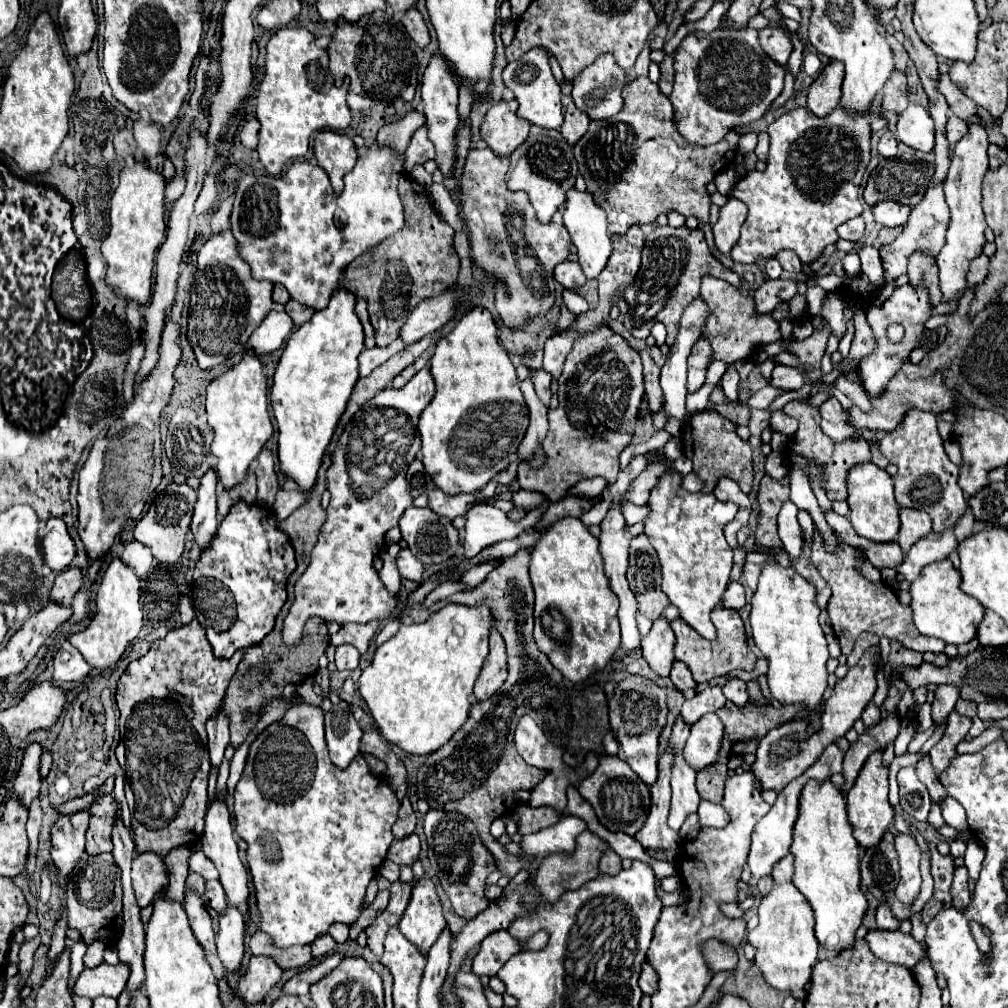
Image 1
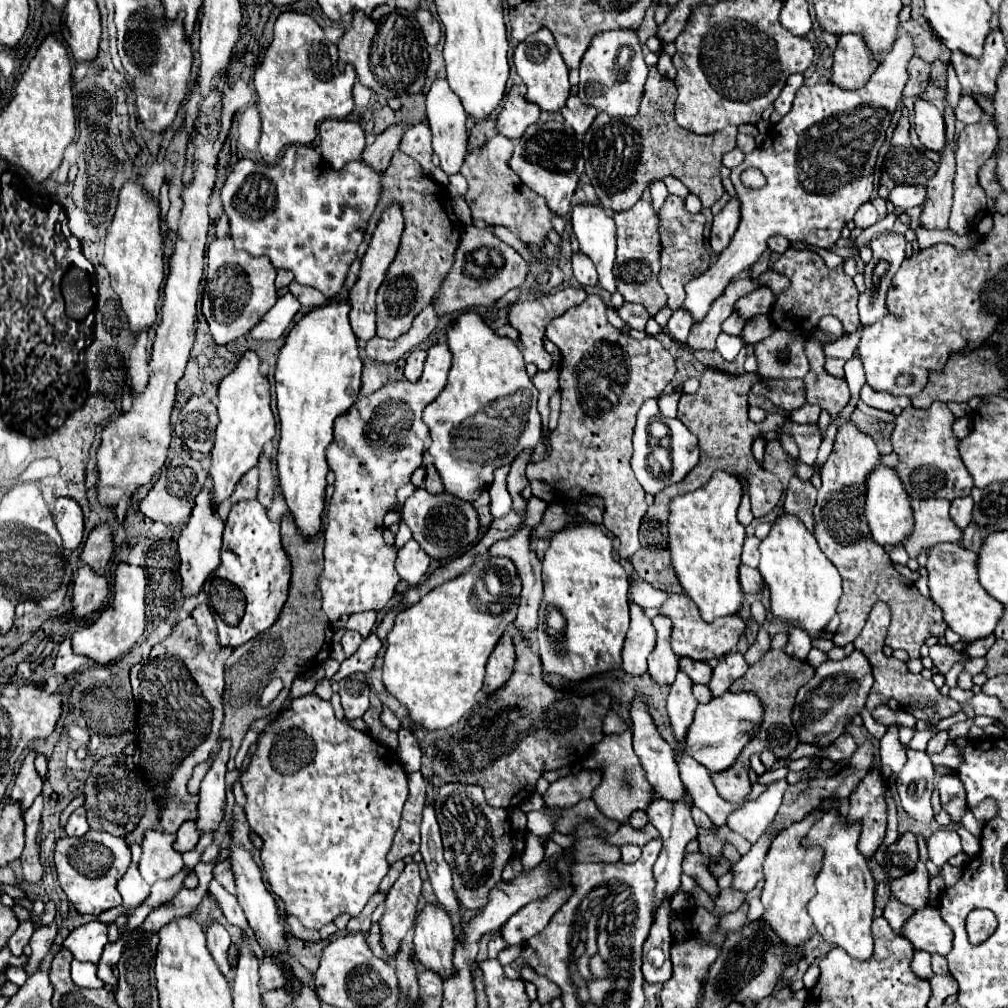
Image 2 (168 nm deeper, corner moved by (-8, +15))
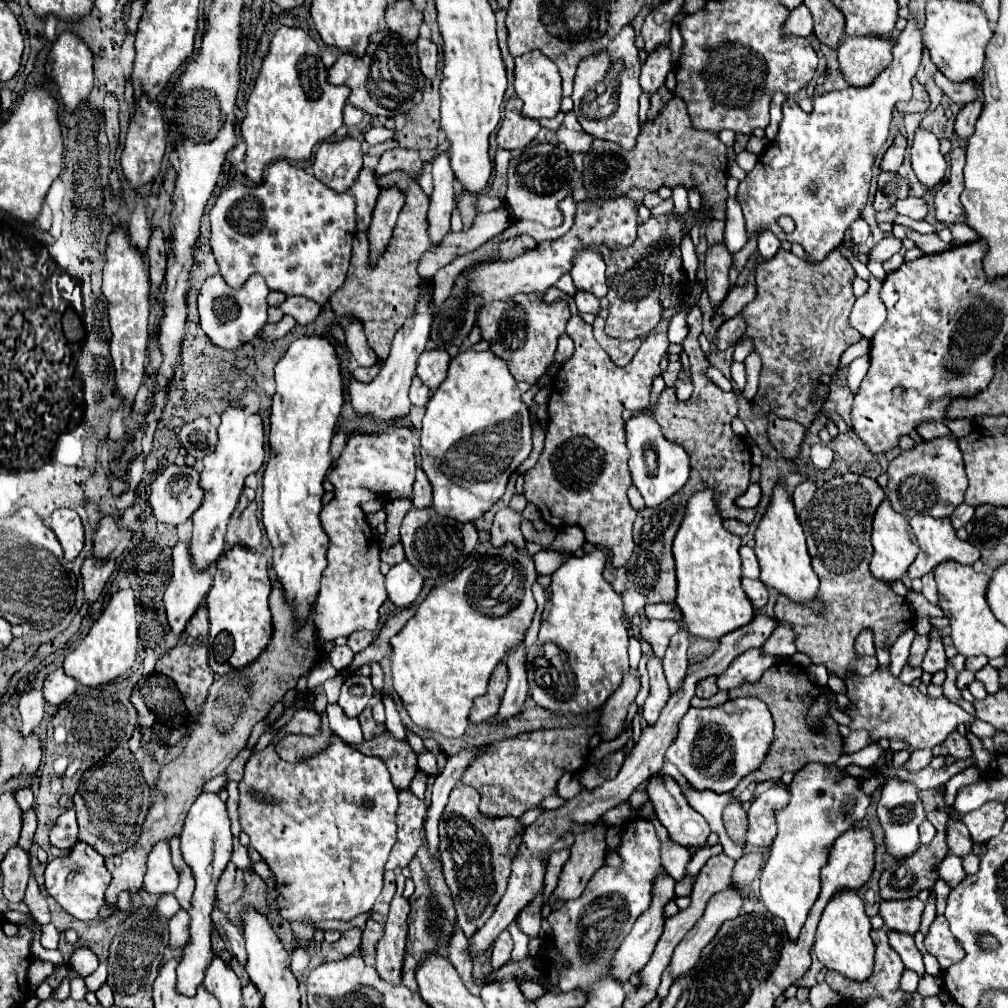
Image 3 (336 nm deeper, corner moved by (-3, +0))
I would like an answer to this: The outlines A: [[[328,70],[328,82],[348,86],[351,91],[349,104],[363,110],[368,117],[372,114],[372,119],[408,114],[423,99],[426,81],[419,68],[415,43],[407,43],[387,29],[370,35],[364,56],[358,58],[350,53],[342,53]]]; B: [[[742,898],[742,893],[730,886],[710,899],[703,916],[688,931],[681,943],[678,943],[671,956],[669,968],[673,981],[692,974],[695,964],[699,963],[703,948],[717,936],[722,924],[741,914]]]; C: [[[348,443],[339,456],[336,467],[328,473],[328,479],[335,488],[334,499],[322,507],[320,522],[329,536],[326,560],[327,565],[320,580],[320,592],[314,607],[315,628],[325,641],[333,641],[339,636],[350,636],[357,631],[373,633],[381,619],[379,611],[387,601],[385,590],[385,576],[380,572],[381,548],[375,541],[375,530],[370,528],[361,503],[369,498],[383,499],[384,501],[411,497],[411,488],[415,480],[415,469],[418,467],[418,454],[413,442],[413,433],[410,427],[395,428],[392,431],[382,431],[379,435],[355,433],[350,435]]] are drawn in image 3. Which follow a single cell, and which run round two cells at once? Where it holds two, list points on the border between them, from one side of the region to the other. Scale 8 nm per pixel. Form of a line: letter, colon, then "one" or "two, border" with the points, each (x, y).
A: one
B: one
C: one

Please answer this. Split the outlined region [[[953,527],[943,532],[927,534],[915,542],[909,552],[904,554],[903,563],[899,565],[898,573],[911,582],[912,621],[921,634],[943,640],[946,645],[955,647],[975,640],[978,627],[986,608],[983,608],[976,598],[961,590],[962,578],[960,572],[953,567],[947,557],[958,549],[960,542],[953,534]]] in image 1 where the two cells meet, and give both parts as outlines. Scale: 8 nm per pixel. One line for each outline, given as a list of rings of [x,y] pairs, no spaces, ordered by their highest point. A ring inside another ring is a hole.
[[[951,527],[941,533],[931,531],[924,538],[920,538],[911,546],[909,552],[904,554],[903,563],[897,569],[898,573],[901,573],[908,582],[913,583],[919,578],[924,566],[947,559],[951,552],[958,549],[960,543],[953,533]]]
[[[943,559],[927,564],[908,591],[911,593],[912,621],[917,630],[923,635],[943,640],[946,645],[957,647],[977,638],[978,627],[983,621],[986,608],[976,598],[961,590],[960,572],[951,563],[950,560]]]

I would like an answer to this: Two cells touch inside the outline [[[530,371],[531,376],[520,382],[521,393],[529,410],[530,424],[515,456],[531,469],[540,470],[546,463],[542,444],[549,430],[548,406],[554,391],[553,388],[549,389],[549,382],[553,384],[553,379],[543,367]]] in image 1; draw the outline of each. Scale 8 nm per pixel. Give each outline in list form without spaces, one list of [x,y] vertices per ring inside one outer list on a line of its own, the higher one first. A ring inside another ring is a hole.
[[[543,367],[530,371],[530,380],[533,383],[535,393],[537,393],[537,396],[541,399],[541,402],[543,402],[545,406],[549,406],[549,399],[554,391],[553,388],[549,389],[549,382],[553,384],[551,374],[549,374],[549,372],[547,372]]]
[[[530,377],[520,382],[520,388],[529,410],[530,424],[515,456],[521,463],[528,464],[531,469],[540,470],[546,463],[546,454],[542,444],[549,430],[549,408],[535,393]]]

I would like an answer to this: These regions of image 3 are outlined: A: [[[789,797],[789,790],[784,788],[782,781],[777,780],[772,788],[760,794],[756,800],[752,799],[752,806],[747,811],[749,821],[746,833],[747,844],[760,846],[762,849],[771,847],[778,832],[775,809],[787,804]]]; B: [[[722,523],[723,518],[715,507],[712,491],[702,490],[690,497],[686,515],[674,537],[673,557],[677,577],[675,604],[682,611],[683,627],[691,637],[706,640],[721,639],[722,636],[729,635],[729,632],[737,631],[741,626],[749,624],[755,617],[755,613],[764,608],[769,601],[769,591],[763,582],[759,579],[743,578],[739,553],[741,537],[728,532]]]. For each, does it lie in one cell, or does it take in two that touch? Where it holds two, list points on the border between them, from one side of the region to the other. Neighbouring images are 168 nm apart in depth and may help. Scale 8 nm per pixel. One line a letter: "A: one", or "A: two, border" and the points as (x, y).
A: one
B: two, border (742, 576), (740, 585), (756, 611)

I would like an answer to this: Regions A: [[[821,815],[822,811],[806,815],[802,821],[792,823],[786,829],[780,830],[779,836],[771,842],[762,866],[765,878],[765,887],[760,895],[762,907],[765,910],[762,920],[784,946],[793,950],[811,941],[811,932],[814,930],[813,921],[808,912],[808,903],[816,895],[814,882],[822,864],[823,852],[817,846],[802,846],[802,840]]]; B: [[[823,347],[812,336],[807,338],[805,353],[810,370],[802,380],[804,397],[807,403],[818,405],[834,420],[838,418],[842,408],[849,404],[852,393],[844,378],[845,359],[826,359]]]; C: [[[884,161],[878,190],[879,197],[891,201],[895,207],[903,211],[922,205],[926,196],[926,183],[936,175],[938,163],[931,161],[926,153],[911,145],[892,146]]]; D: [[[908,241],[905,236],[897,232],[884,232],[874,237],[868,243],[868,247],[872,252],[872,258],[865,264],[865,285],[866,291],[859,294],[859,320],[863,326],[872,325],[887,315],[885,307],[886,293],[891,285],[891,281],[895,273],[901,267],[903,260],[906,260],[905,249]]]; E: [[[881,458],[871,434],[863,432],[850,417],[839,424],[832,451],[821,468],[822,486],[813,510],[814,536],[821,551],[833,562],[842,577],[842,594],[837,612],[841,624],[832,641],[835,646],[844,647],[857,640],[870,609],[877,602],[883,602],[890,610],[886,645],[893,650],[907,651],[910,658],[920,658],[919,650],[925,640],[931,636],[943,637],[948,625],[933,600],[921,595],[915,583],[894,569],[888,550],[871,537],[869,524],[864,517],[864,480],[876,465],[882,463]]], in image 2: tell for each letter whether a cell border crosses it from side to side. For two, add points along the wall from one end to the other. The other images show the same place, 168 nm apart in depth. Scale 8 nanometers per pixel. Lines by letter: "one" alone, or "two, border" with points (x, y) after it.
A: one
B: two, border (826, 359), (824, 361), (824, 368), (831, 374), (843, 378)
C: two, border (925, 186), (922, 184), (897, 184), (887, 194), (886, 198)
D: one
E: one

